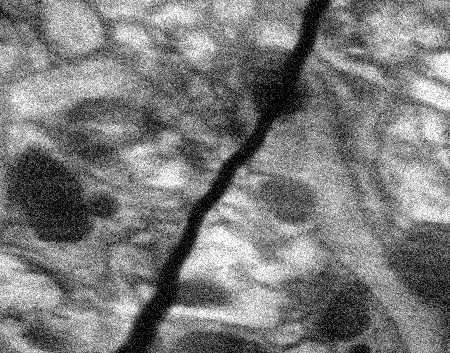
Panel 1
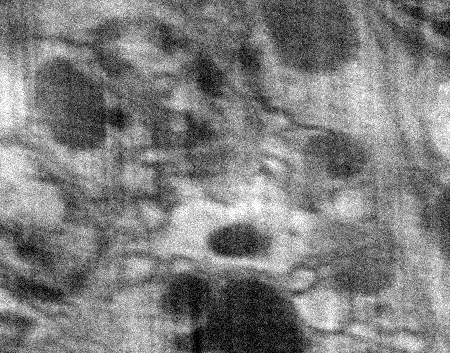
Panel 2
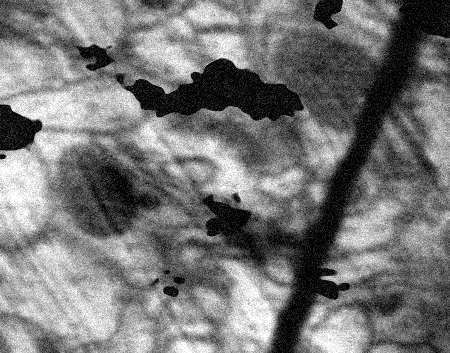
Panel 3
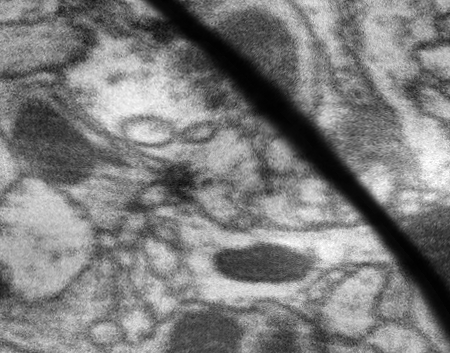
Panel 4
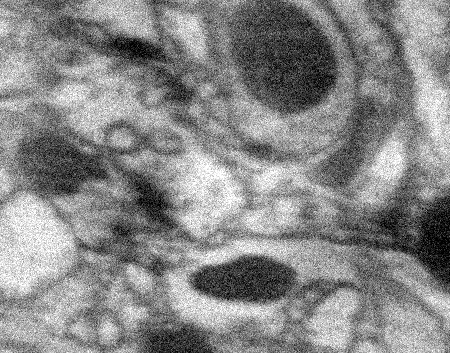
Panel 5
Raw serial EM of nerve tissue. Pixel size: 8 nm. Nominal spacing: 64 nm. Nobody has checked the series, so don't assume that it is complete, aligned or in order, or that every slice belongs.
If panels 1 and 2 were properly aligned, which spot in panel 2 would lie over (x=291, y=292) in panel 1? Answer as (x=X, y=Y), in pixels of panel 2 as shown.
(x=314, y=240)

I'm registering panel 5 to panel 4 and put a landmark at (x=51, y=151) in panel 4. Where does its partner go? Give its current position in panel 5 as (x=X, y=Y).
(x=50, y=167)

